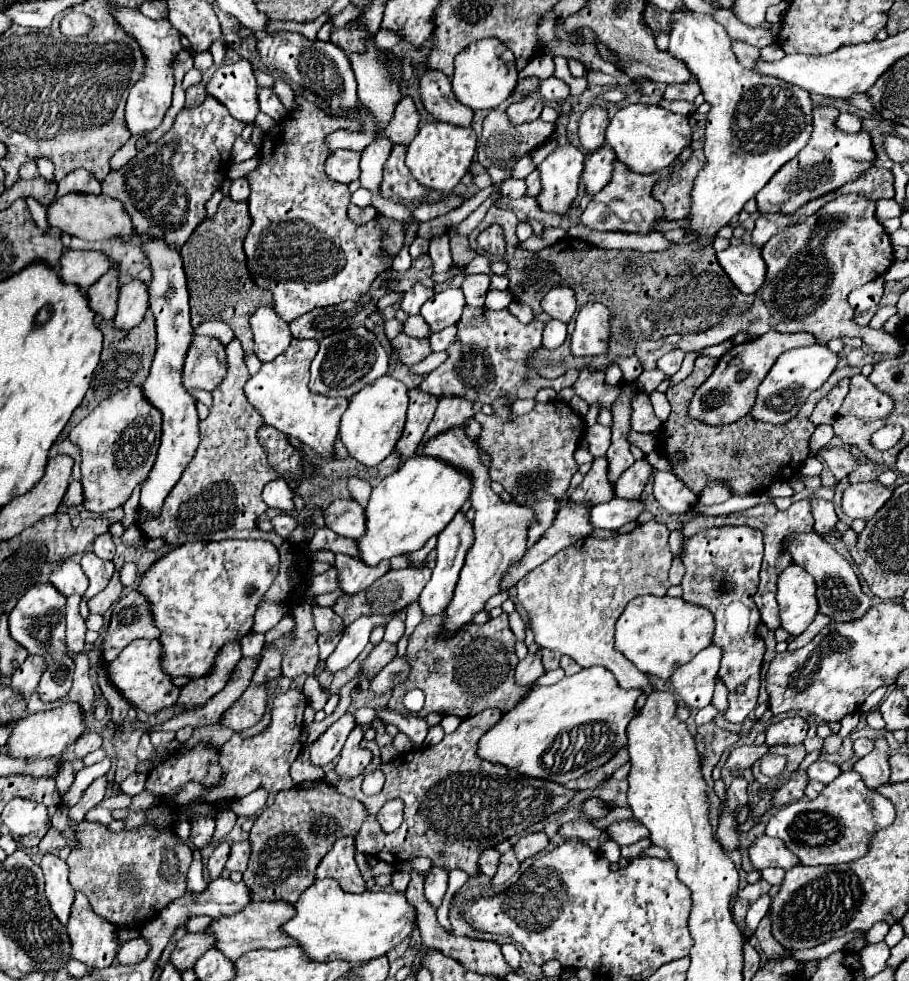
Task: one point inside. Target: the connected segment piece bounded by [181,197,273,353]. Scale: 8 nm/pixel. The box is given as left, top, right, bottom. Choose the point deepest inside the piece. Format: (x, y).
(220, 287)

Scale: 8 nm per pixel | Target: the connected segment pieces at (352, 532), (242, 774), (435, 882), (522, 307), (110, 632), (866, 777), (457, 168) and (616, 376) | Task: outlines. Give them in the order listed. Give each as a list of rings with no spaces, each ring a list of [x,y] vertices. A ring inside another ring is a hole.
[[[337,499],[325,509],[325,525],[337,535],[357,539],[365,533],[365,509],[353,499]]]
[[[289,689],[287,693],[275,697],[273,709],[271,709],[271,727],[257,737],[243,737],[239,733],[233,733],[233,737],[221,747],[221,761],[219,765],[225,771],[225,779],[211,789],[203,789],[199,783],[187,783],[185,789],[180,789],[175,796],[177,805],[187,805],[193,801],[193,797],[209,797],[211,803],[217,801],[233,801],[249,795],[251,791],[263,787],[269,793],[279,793],[293,787],[293,779],[289,775],[291,763],[297,759],[301,751],[299,735],[303,727],[304,710],[307,707],[307,699],[301,689]]]
[[[435,867],[425,873],[425,899],[439,909],[443,895],[447,891],[447,871],[441,867]]]
[[[513,301],[513,303],[509,305],[509,311],[511,311],[519,321],[523,321],[523,323],[531,323],[531,321],[533,321],[533,311],[531,311],[531,307],[525,305],[525,303]]]
[[[131,591],[129,595],[121,597],[111,611],[113,621],[107,627],[101,649],[103,661],[113,661],[135,639],[159,637],[157,627],[153,627],[151,605],[139,591]]]
[[[877,735],[873,739],[875,747],[869,755],[861,757],[857,763],[855,763],[855,771],[861,775],[863,783],[869,787],[869,789],[875,789],[883,783],[889,783],[889,747],[887,747],[887,741],[883,735]]]
[[[433,121],[433,123],[423,125],[415,141],[409,145],[407,167],[411,169],[411,175],[423,187],[429,187],[441,193],[451,193],[461,181],[461,177],[467,173],[475,155],[475,147],[477,147],[477,135],[471,127],[459,127],[451,123]]]
[[[611,365],[605,373],[606,384],[616,387],[623,382],[623,373],[617,365]]]

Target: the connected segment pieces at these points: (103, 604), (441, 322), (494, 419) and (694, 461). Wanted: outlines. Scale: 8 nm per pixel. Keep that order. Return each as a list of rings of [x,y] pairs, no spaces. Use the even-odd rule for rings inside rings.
[[[115,571],[113,577],[111,577],[111,581],[109,581],[109,585],[107,585],[101,593],[97,593],[95,597],[91,597],[91,599],[87,601],[89,613],[99,613],[99,615],[103,615],[103,613],[119,599],[121,589],[123,589],[123,585],[121,585],[121,581],[119,581],[119,571]]]
[[[449,287],[435,293],[429,301],[423,303],[421,315],[429,325],[429,333],[437,333],[449,325],[455,325],[465,307],[465,297],[461,287]]]
[[[495,401],[495,415],[485,415],[482,412],[474,414],[473,418],[481,423],[479,447],[491,457],[489,475],[491,481],[503,485],[507,493],[511,493],[511,501],[519,505],[529,505],[535,511],[533,525],[529,525],[527,533],[527,549],[533,547],[541,535],[551,527],[555,513],[559,511],[559,501],[565,499],[569,489],[569,481],[573,473],[577,473],[577,463],[573,459],[573,451],[581,441],[585,421],[575,415],[569,405],[559,401],[537,403],[531,413],[509,421],[509,407],[503,401]]]
[[[697,357],[691,375],[679,385],[667,389],[671,413],[667,421],[661,425],[657,437],[657,451],[669,461],[671,473],[677,475],[677,479],[681,479],[697,497],[701,495],[703,487],[711,481],[723,481],[729,485],[733,495],[743,497],[743,495],[761,495],[763,489],[767,491],[775,481],[793,479],[799,473],[803,461],[809,457],[809,437],[813,435],[815,429],[815,425],[811,425],[809,421],[813,407],[817,405],[817,401],[821,401],[821,397],[829,393],[833,385],[837,385],[837,381],[861,373],[859,367],[851,367],[851,365],[835,369],[833,375],[827,379],[827,383],[821,389],[813,391],[805,401],[805,405],[799,409],[799,413],[793,419],[789,419],[785,425],[761,423],[751,415],[747,415],[733,425],[715,427],[715,425],[705,425],[701,421],[693,421],[687,415],[693,393],[697,391],[697,387],[701,387],[707,381],[715,365],[717,359],[713,357]],[[679,453],[683,453],[685,457],[683,461],[677,461]]]

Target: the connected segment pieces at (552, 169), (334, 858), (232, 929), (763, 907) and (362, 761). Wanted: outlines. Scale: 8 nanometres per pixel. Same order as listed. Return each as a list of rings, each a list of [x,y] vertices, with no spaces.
[[[560,124],[556,128],[559,149],[555,153],[551,153],[537,169],[541,175],[541,193],[535,197],[539,207],[547,213],[557,213],[557,215],[567,215],[567,211],[571,209],[577,191],[579,191],[579,179],[583,173],[583,153],[575,147],[569,145],[566,135],[566,126]]]
[[[351,837],[339,839],[317,867],[317,879],[331,877],[347,893],[365,893],[367,891],[365,881],[361,877],[361,871],[357,869],[353,853],[355,853],[355,841]]]
[[[249,903],[247,909],[241,909],[241,913],[233,913],[229,917],[213,919],[207,927],[207,933],[215,937],[213,947],[219,949],[229,961],[237,961],[241,955],[253,951],[253,949],[279,949],[287,945],[295,945],[293,939],[289,939],[281,925],[293,917],[293,905],[287,903]]]
[[[761,895],[747,911],[747,925],[751,929],[757,929],[759,921],[765,917],[765,913],[769,911],[769,905],[771,905],[771,897],[769,895]]]
[[[355,725],[353,731],[349,733],[347,741],[345,741],[345,747],[339,755],[339,763],[335,767],[335,771],[339,775],[347,775],[347,777],[355,777],[359,775],[371,761],[371,751],[369,749],[361,749],[359,743],[363,739],[363,727],[361,725]]]

